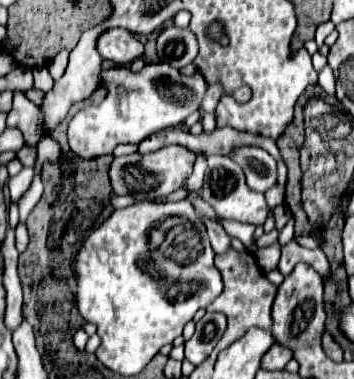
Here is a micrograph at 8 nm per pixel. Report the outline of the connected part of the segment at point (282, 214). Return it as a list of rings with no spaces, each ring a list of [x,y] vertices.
[[[285,204],[275,206],[275,228],[277,230],[281,230],[287,224],[289,218],[291,218],[291,212],[289,212],[289,208]]]

